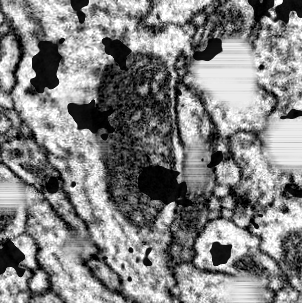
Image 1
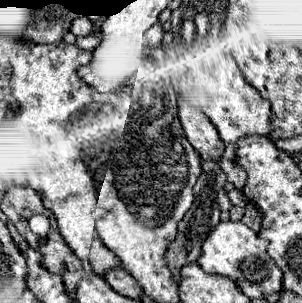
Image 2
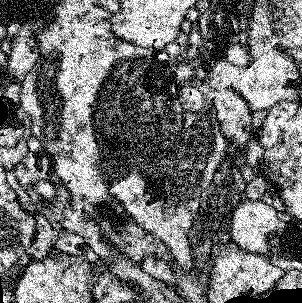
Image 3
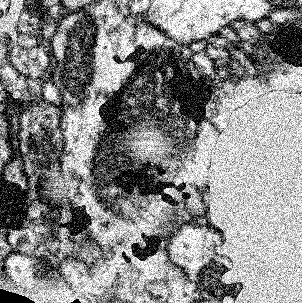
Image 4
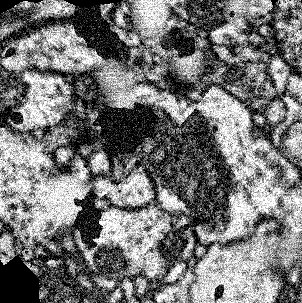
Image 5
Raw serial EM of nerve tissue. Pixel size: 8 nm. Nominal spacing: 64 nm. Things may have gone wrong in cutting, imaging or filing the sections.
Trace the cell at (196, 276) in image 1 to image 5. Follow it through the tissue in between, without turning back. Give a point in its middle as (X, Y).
(65, 47)

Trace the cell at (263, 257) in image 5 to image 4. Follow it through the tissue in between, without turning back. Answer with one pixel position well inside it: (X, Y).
(192, 2)

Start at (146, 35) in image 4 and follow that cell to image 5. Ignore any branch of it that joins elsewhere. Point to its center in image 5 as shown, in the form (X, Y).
(203, 150)

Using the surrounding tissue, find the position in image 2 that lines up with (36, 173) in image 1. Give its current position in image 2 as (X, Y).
(33, 222)

